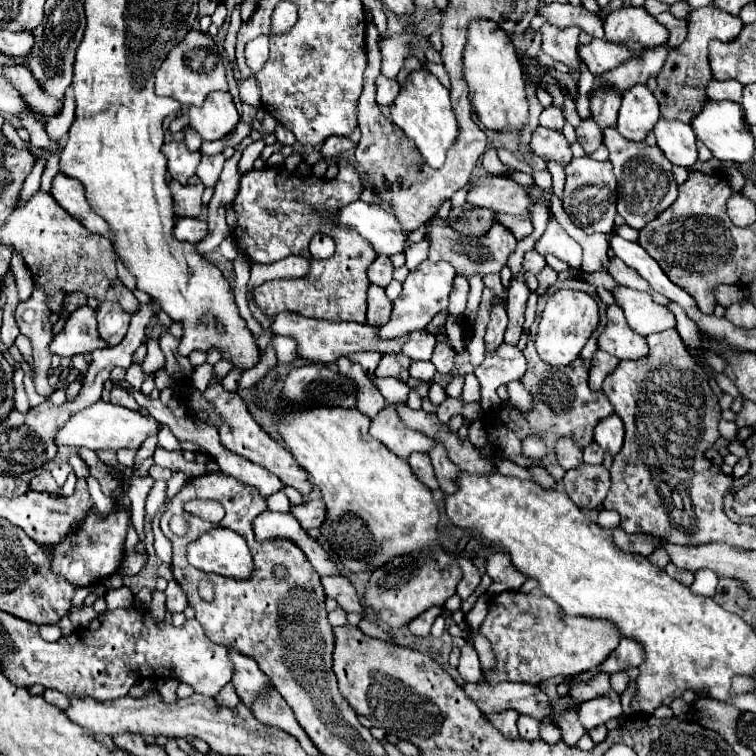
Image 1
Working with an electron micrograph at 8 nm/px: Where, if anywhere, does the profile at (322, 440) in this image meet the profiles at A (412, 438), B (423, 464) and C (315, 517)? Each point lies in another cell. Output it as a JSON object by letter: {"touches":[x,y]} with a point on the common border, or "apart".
{"A":{"touches":[383,443]},"B":{"touches":[418,479]},"C":{"touches":[325,511]}}

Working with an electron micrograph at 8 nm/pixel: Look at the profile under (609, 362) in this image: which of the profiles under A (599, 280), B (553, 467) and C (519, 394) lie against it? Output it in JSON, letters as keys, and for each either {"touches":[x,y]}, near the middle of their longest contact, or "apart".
{"A":"apart","B":{"touches":[588,375]},"C":"apart"}

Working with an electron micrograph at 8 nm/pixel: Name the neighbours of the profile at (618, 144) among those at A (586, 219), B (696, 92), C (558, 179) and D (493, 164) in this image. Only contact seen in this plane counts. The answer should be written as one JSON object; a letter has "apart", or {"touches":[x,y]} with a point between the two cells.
{"A":{"touches":[616,183]},"B":"apart","C":"apart","D":"apart"}

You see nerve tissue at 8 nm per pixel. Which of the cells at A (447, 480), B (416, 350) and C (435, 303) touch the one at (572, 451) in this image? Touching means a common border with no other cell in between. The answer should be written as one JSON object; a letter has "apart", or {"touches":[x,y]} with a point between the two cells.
{"A":"apart","B":"apart","C":"apart"}

